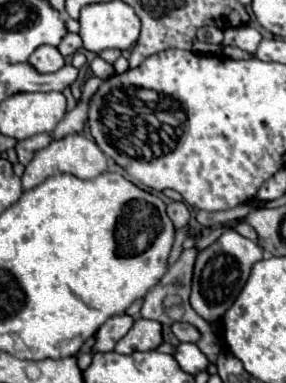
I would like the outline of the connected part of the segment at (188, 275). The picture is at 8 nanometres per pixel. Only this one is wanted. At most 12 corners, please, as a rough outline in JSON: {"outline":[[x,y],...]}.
{"outline":[[196,249],[182,251],[144,297],[142,317],[186,321],[216,363],[220,341],[188,303]]}

